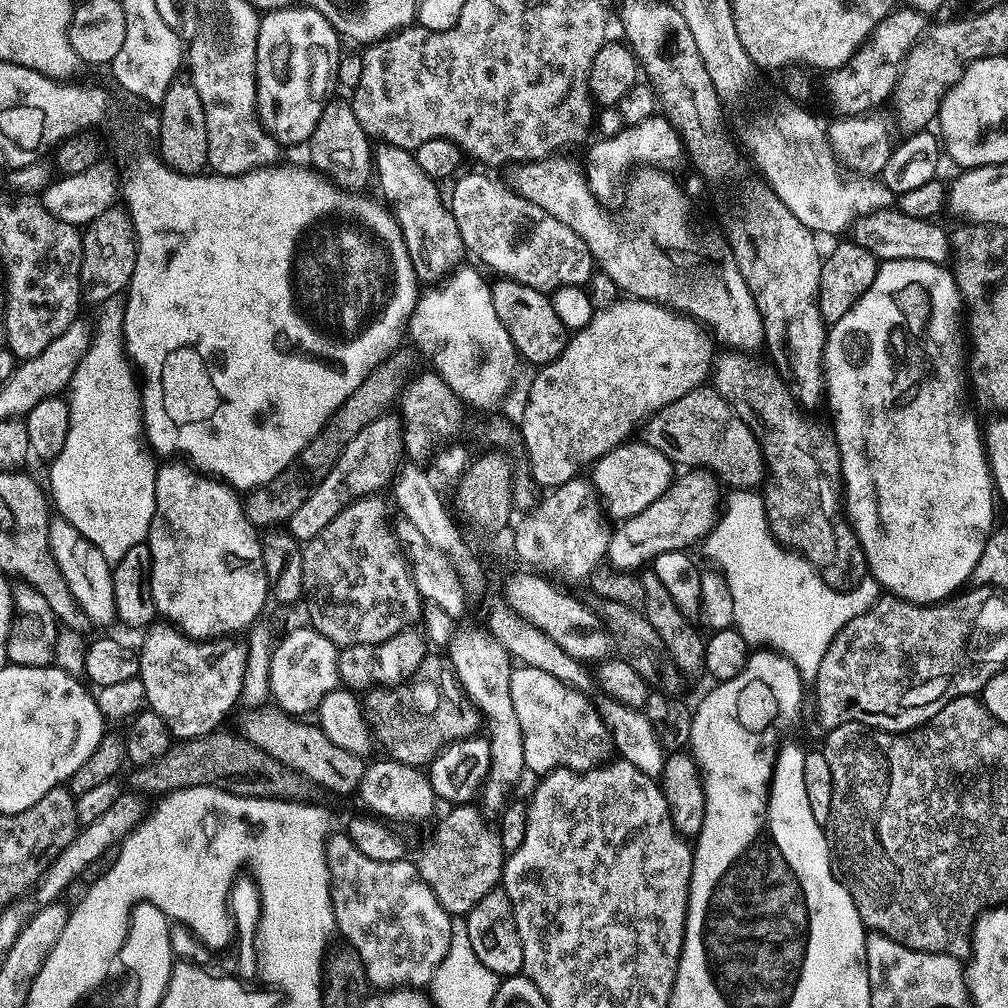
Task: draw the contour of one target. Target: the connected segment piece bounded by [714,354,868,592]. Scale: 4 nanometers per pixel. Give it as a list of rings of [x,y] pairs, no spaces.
[[[728,354],[732,356],[724,356],[715,361],[714,364],[714,387],[717,392],[724,393],[728,397],[732,409],[742,417],[743,420],[749,421],[751,427],[756,433],[756,441],[760,444],[760,453],[764,456],[764,467],[766,469],[766,475],[762,481],[762,495],[764,498],[764,513],[768,516],[768,525],[772,531],[773,538],[776,539],[776,543],[783,544],[785,548],[796,553],[797,556],[804,557],[808,561],[809,565],[818,573],[821,580],[825,584],[829,584],[834,590],[839,592],[848,592],[854,586],[858,586],[858,582],[862,582],[866,578],[868,572],[868,563],[864,557],[864,551],[860,545],[860,539],[856,537],[856,533],[850,530],[850,525],[842,515],[841,509],[838,507],[838,484],[832,481],[832,475],[835,477],[840,470],[840,448],[836,444],[836,434],[831,427],[819,424],[816,420],[811,420],[806,413],[800,412],[800,408],[796,405],[796,400],[792,397],[790,389],[784,385],[782,377],[776,373],[776,368],[772,364],[767,364],[764,360],[759,360],[756,354]]]

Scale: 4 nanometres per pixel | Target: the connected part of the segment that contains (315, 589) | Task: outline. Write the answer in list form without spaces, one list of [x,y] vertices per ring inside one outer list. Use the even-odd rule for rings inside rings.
[[[379,495],[356,500],[326,530],[303,545],[302,578],[303,599],[308,599],[308,616],[311,627],[321,632],[337,649],[355,644],[381,644],[399,632],[407,632],[421,619],[422,597],[416,589],[405,557],[396,553],[396,546],[388,537],[388,530],[380,519],[388,508]]]

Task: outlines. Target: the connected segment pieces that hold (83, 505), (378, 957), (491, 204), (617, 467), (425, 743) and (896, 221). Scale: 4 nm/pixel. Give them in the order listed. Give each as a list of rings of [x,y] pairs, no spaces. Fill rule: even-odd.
[[[106,299],[99,305],[100,317],[91,333],[85,354],[78,362],[72,382],[66,392],[70,410],[70,426],[66,446],[51,461],[48,484],[51,503],[59,515],[73,524],[82,536],[102,552],[109,562],[121,560],[134,546],[148,539],[150,522],[154,518],[154,482],[158,460],[146,447],[146,431],[142,388],[134,371],[133,361],[126,351],[124,333],[125,305],[119,299]]]
[[[333,831],[327,837],[324,857],[328,863],[328,887],[332,890],[332,919],[347,945],[361,956],[367,983],[380,988],[391,986],[424,986],[431,981],[437,966],[446,958],[450,946],[453,917],[438,902],[431,886],[420,876],[420,869],[411,859],[398,862],[374,862],[350,842],[347,831]]]
[[[480,172],[457,175],[450,207],[464,239],[464,247],[501,277],[517,280],[531,288],[555,290],[561,286],[584,286],[594,271],[594,261],[586,242],[558,222],[554,214],[534,206],[511,187],[499,184]]]
[[[627,441],[606,455],[601,456],[592,466],[590,480],[598,494],[608,504],[612,515],[618,520],[630,518],[648,508],[654,500],[660,498],[676,477],[676,466],[657,447],[643,441]]]
[[[451,667],[436,668],[425,680],[419,680],[411,685],[412,693],[404,705],[392,700],[381,710],[380,724],[384,727],[384,740],[392,751],[389,753],[395,759],[404,764],[428,766],[449,744],[475,737],[482,715]]]
[[[895,207],[878,209],[872,215],[857,216],[850,228],[850,238],[858,246],[866,246],[881,261],[925,260],[947,265],[950,260],[950,236],[932,220],[919,220],[902,214]]]

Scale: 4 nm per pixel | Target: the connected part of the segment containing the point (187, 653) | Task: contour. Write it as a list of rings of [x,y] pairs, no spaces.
[[[172,622],[153,623],[143,636],[144,641],[138,644],[139,680],[145,687],[147,707],[165,721],[177,741],[217,731],[223,725],[220,723],[231,714],[232,707],[241,703],[249,645],[234,640],[238,638],[199,640],[185,635]]]

